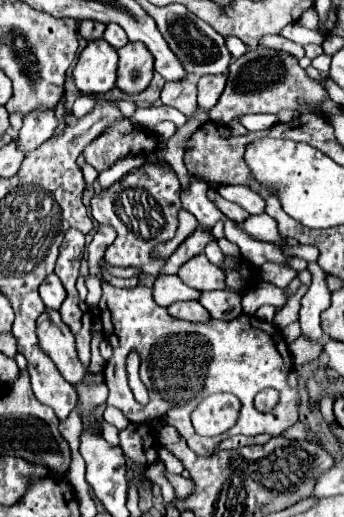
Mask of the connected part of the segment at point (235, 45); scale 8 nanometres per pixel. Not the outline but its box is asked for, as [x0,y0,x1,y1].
[226,38,248,58]

